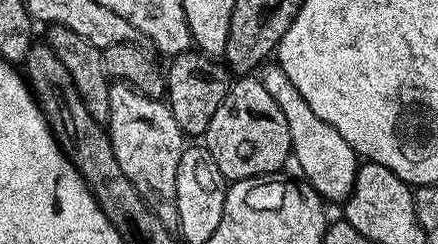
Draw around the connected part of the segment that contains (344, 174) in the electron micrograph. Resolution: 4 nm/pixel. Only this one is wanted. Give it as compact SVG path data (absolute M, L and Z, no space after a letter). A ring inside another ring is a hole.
M297 99L296 116L294 112L294 122L290 123L290 134L292 135L292 156L294 160L300 163L300 168L304 171L303 179L315 190L325 201L340 200L347 201L353 192L356 180L356 171L358 169L358 154L310 106L305 100Z

